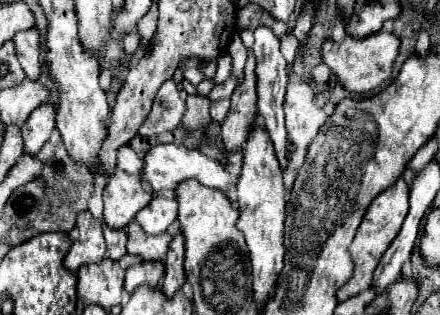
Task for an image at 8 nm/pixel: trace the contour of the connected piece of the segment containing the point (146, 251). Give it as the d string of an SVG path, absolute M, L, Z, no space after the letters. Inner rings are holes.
M132 220L124 230L128 234L128 242L126 242L128 254L140 256L146 262L148 260L164 260L164 256L168 252L168 244L172 240L172 236L168 232L150 236L150 234L142 232L142 226L136 220Z

